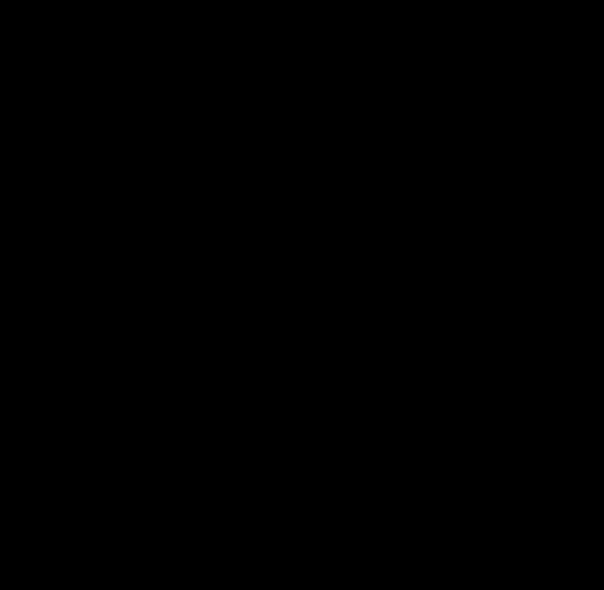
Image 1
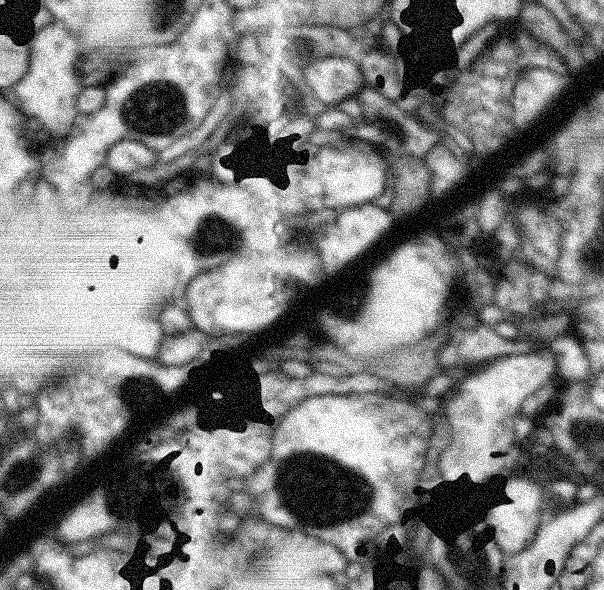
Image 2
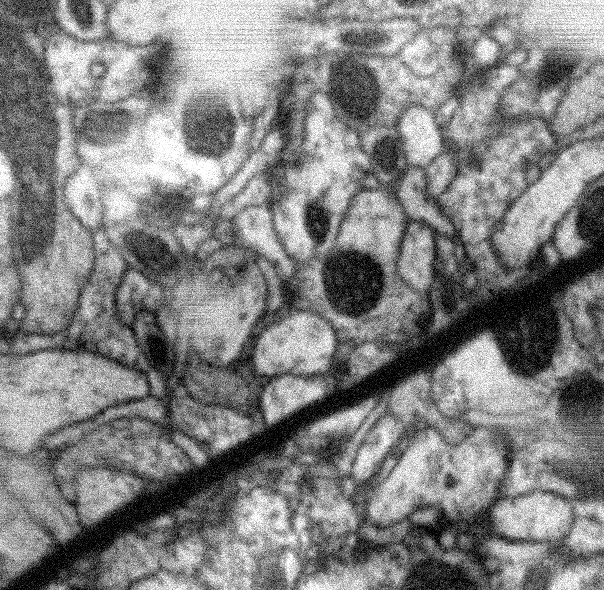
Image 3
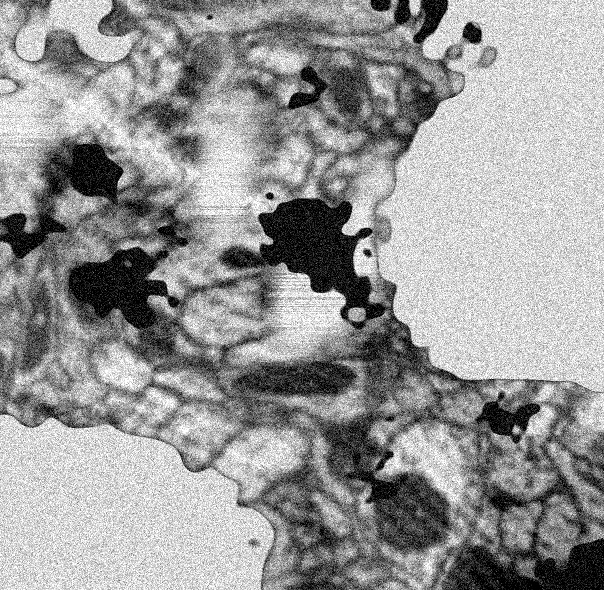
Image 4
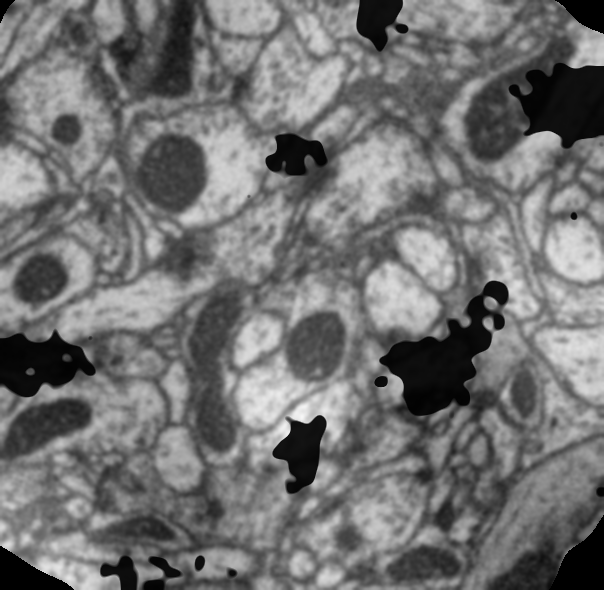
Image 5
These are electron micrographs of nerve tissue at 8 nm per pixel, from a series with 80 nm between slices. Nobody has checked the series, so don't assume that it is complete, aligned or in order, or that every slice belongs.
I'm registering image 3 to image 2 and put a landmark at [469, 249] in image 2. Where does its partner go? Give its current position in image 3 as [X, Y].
[289, 457]

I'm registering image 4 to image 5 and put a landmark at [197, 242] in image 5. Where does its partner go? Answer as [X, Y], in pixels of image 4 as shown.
[374, 436]

